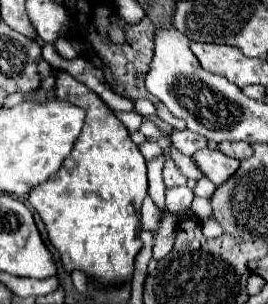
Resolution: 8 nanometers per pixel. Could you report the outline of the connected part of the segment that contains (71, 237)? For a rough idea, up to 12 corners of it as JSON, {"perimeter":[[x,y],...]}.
{"perimeter":[[68,71],[86,109],[58,173],[34,187],[66,271],[130,281],[142,249],[144,157]]}

